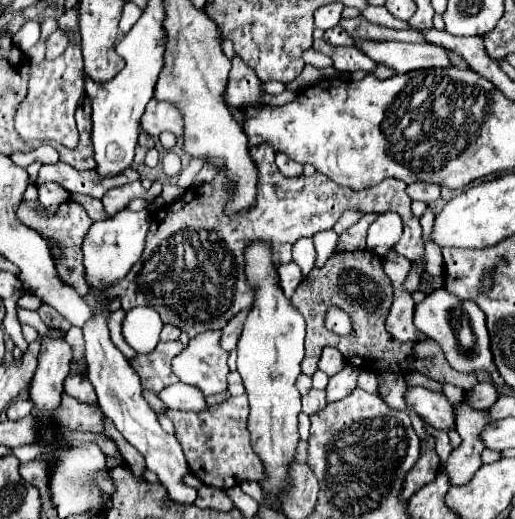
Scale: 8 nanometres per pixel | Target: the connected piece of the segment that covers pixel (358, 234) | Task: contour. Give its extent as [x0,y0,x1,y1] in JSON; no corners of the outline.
[335,214,377,252]

